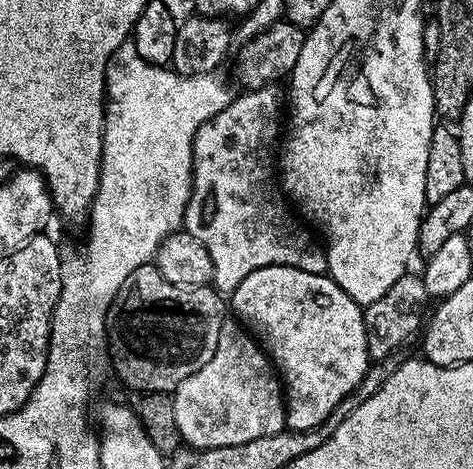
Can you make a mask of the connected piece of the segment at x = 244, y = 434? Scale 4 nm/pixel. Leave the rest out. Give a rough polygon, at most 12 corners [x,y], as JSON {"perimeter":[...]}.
{"perimeter":[[239,320],[172,393],[196,451],[283,433],[286,393]]}

